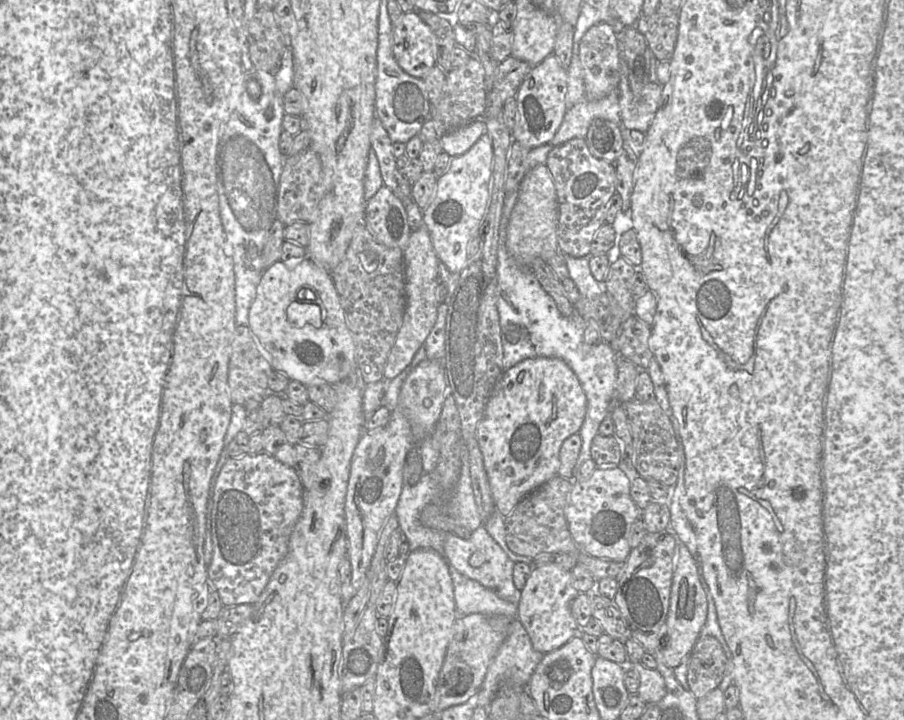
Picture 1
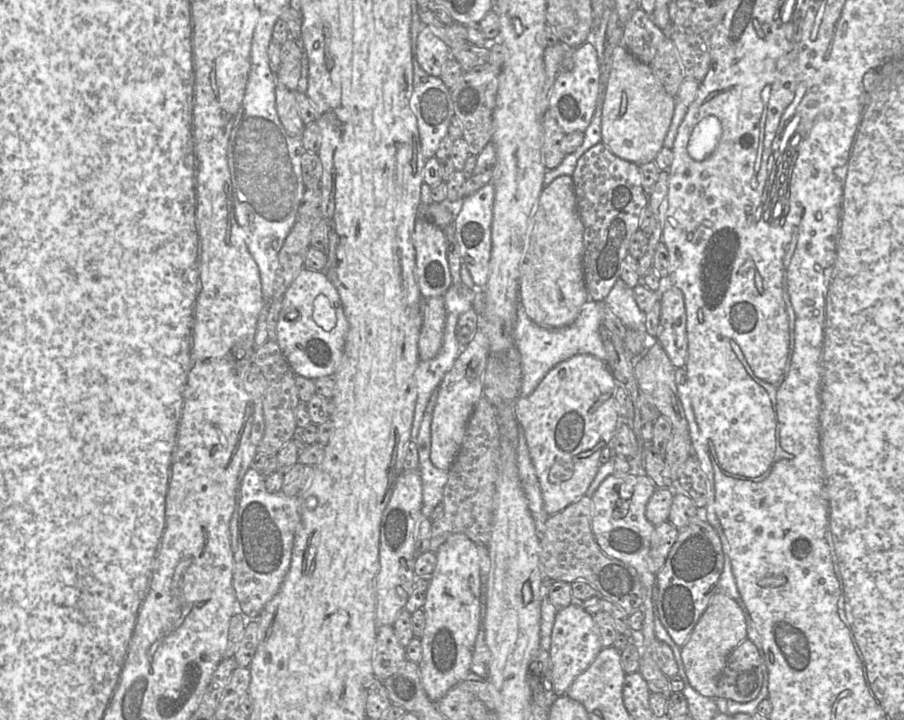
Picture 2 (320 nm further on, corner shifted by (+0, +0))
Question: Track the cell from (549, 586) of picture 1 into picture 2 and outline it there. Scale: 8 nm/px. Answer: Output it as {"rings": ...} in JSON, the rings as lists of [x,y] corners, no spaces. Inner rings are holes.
{"rings":[[[572,602],[566,608],[557,611],[549,649],[553,690],[556,696],[566,695],[566,691],[574,680],[592,664],[602,648],[593,616],[580,605]]]}

